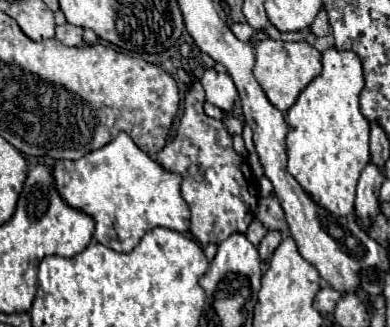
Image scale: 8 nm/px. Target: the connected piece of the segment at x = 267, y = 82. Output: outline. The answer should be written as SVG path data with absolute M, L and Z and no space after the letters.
M265 38L265 40L257 42L255 56L257 56L257 60L255 60L253 74L255 74L257 82L261 84L269 102L275 108L279 108L281 112L287 112L295 104L301 90L321 72L321 52L305 40L281 42L281 40Z

